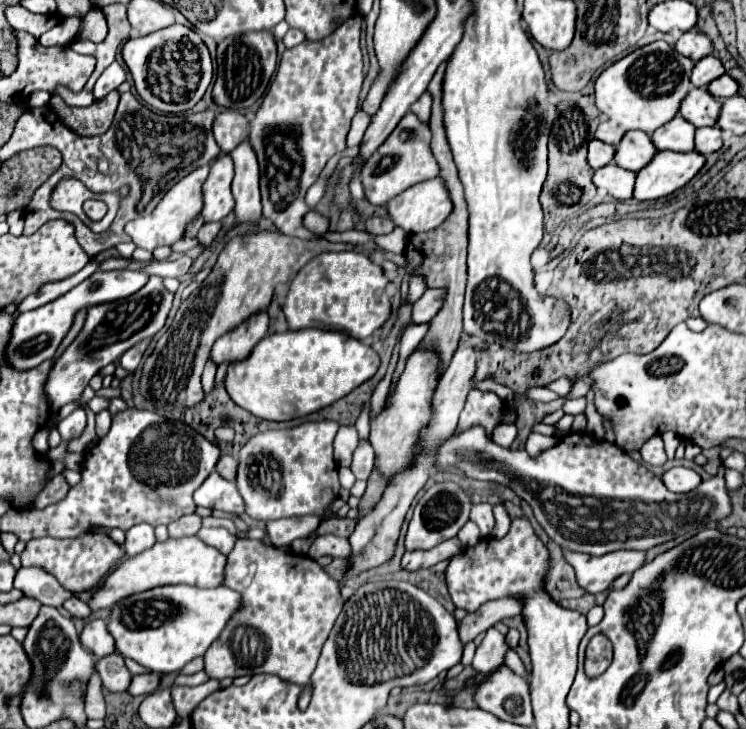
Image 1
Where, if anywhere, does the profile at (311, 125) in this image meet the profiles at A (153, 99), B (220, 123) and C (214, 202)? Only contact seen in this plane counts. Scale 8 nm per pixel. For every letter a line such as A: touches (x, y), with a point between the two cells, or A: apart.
A: apart
B: touches (248, 127)
C: apart

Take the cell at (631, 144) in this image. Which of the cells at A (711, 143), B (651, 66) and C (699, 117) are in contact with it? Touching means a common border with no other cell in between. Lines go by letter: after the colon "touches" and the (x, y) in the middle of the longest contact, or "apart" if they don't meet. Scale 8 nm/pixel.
A: apart
B: touches (630, 131)
C: apart

